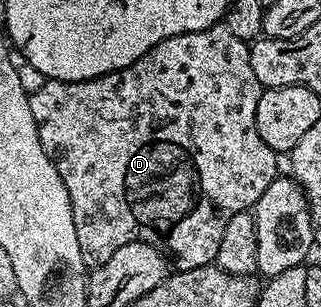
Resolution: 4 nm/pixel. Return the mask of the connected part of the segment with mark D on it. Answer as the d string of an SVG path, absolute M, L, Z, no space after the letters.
M223 25L208 27L195 33L183 33L175 37L167 37L167 41L159 41L139 61L127 65L118 71L100 75L87 81L59 81L48 80L38 91L32 92L29 97L31 117L37 126L39 141L51 157L59 177L63 177L63 185L67 185L67 193L71 197L71 209L75 221L75 237L79 241L79 253L83 253L86 268L101 267L115 249L123 249L131 241L143 241L152 247L158 247L163 252L177 258L176 270L199 269L217 262L219 241L223 241L223 229L227 229L227 221L235 217L235 213L252 209L263 189L271 185L273 179L278 178L278 152L273 151L259 137L259 129L255 129L255 109L259 109L259 97L263 90L261 82L255 77L251 69L249 56L250 44L244 43L239 37L231 34L231 29Z

